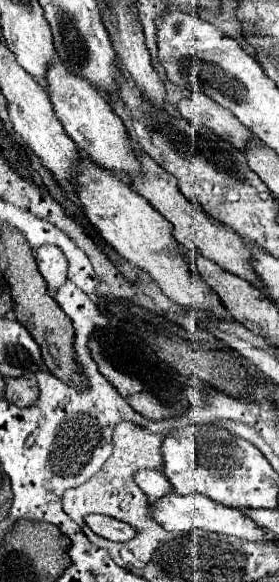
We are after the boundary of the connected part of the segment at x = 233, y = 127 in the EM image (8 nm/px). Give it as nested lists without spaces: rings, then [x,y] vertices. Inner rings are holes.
[[[195,91],[187,97],[183,97],[177,103],[177,109],[189,123],[193,123],[193,115],[195,115],[195,119],[203,127],[211,129],[215,135],[223,137],[237,149],[241,149],[241,147],[245,147],[245,143],[253,141],[251,131],[245,125],[241,125],[241,121],[237,121],[229,109],[223,109],[221,105],[217,105],[215,101],[205,97],[201,91]]]

